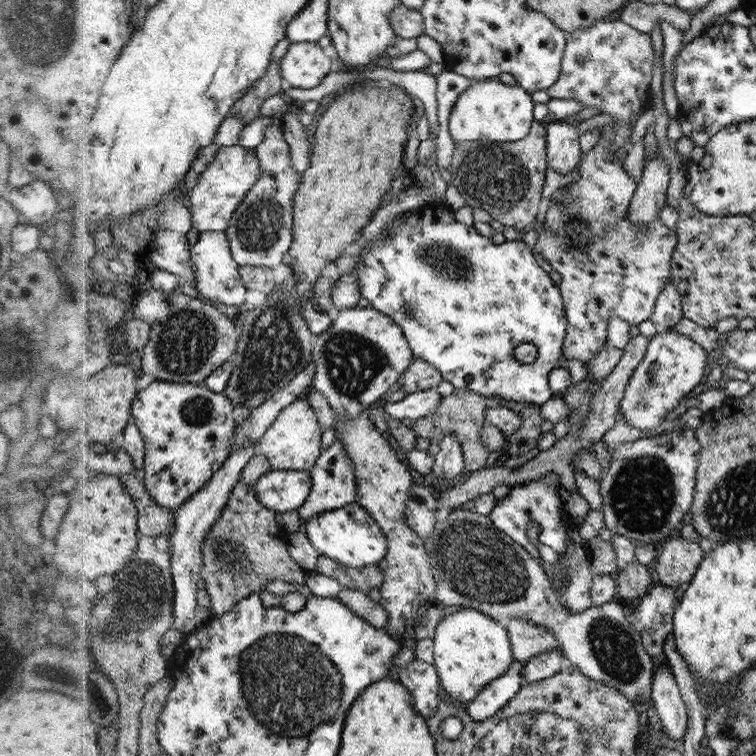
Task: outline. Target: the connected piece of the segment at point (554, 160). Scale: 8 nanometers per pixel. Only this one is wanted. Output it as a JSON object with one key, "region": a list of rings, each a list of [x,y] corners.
{"region":[[[549,119],[549,137],[546,151],[549,153],[549,166],[557,174],[566,176],[581,163],[581,147],[576,130],[576,120]]]}

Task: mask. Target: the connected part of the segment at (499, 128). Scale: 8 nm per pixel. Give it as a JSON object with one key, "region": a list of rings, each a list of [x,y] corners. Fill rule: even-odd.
{"region":[[[499,78],[474,80],[454,103],[449,116],[449,132],[455,142],[514,142],[526,139],[534,122],[534,102],[520,85],[508,85]]]}

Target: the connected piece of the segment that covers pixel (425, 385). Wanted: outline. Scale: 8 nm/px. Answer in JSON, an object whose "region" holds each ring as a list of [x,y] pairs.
{"region":[[[415,357],[412,364],[402,372],[402,377],[397,380],[403,395],[426,389],[437,389],[443,381],[441,372],[434,368],[429,361]]]}

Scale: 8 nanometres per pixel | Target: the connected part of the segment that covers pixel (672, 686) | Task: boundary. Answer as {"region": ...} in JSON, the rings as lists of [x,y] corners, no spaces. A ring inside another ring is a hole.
{"region":[[[666,664],[654,667],[651,687],[652,702],[666,730],[665,734],[673,741],[682,741],[688,726],[686,706]]]}

